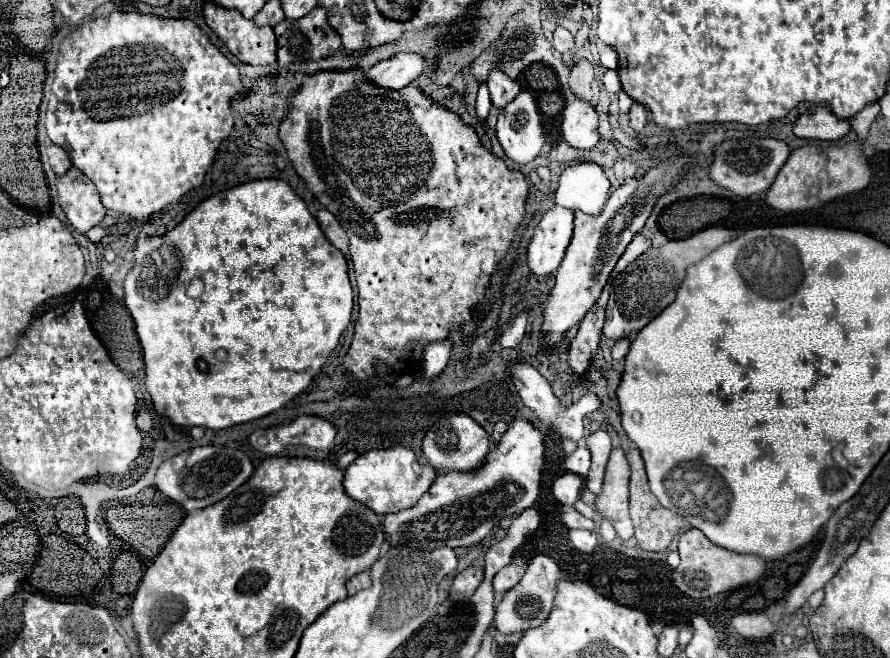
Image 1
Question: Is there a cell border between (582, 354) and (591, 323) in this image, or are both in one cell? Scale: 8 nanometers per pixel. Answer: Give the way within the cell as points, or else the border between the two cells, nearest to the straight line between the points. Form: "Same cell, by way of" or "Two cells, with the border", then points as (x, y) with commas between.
Same cell, by way of (584, 356), (587, 352), (582, 345)

